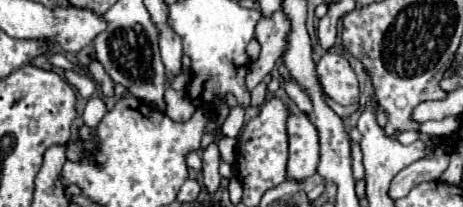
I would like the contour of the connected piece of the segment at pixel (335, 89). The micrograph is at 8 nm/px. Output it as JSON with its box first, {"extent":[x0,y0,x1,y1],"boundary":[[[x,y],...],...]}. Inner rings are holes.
{"extent":[316,50,358,106],"boundary":[[[328,50],[316,64],[316,76],[322,92],[334,102],[342,106],[358,102],[358,78],[342,54]]]}

